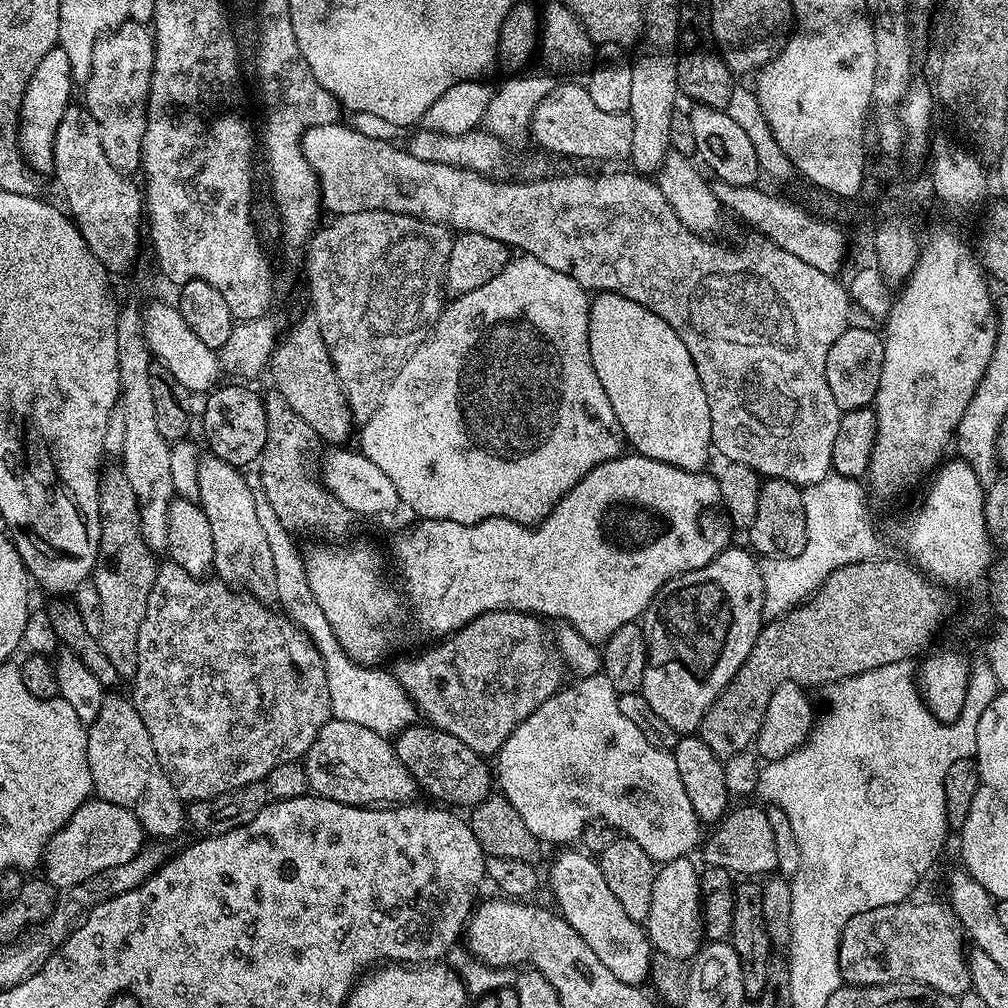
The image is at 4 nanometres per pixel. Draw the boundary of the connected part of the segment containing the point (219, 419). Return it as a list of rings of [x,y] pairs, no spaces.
[[[228,382],[223,386],[217,387],[215,390],[207,393],[204,404],[204,436],[208,439],[207,451],[211,455],[222,458],[222,462],[234,465],[235,468],[241,470],[247,469],[247,464],[255,465],[260,459],[260,455],[264,453],[266,446],[266,422],[268,415],[264,409],[265,401],[260,400],[260,396],[256,392],[251,392],[248,388],[239,388],[239,383]]]

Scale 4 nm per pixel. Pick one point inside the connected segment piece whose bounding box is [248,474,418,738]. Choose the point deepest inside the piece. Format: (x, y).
(359, 693)

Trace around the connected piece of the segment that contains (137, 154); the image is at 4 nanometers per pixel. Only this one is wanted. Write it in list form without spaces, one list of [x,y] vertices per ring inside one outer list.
[[[127,19],[122,26],[113,28],[111,32],[105,34],[94,46],[90,78],[82,88],[82,92],[84,92],[83,107],[88,109],[88,113],[100,127],[102,150],[106,150],[106,158],[110,161],[110,166],[114,166],[114,170],[125,174],[139,173],[142,168],[140,163],[142,138],[146,134],[146,122],[148,121],[148,91],[152,81],[155,53],[156,41],[153,33],[138,21]]]

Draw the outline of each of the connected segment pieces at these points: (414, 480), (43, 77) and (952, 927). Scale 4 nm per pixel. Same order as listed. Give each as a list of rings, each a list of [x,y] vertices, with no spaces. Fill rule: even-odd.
[[[527,254],[517,255],[506,267],[502,270],[499,280],[491,280],[486,282],[486,286],[478,286],[478,290],[470,290],[465,296],[457,296],[445,307],[441,312],[439,320],[436,321],[436,327],[432,329],[427,340],[423,340],[420,345],[414,350],[414,354],[410,354],[410,358],[402,366],[402,370],[398,370],[398,374],[390,382],[390,386],[386,390],[386,394],[382,398],[382,402],[378,406],[378,410],[370,419],[363,421],[361,430],[358,432],[358,440],[360,436],[359,451],[364,453],[366,458],[370,458],[370,462],[374,462],[374,466],[378,466],[387,476],[390,477],[390,482],[394,482],[394,486],[398,486],[398,494],[400,495],[401,505],[413,508],[417,512],[417,517],[425,520],[449,520],[450,522],[462,522],[463,524],[477,524],[483,520],[489,520],[495,516],[501,516],[507,520],[513,520],[519,524],[527,524],[535,526],[544,520],[552,513],[552,508],[558,501],[565,496],[568,491],[580,479],[588,473],[591,468],[598,466],[602,462],[612,460],[615,456],[621,455],[625,451],[626,441],[624,432],[620,429],[618,418],[614,418],[614,406],[610,406],[610,398],[606,398],[606,390],[602,386],[602,382],[598,382],[598,374],[594,374],[594,362],[590,362],[590,314],[588,313],[588,305],[590,303],[589,293],[580,286],[578,282],[574,282],[566,274],[550,270],[550,266],[546,266],[542,262],[538,262],[538,258]]]
[[[59,46],[52,48],[50,54],[38,62],[38,70],[34,70],[26,86],[20,111],[20,152],[24,155],[24,161],[37,174],[51,173],[54,169],[54,138],[58,134],[58,122],[62,122],[62,114],[73,103],[72,88],[74,81],[70,58],[66,58]]]
[[[924,900],[921,904],[912,903],[905,902],[871,908],[862,914],[854,914],[854,918],[846,922],[840,935],[840,949],[838,950],[841,977],[849,985],[862,988],[869,988],[875,984],[911,982],[925,984],[927,988],[938,990],[943,996],[953,998],[963,996],[971,989],[972,979],[968,973],[966,937],[958,918],[944,902],[931,904],[930,901]]]

